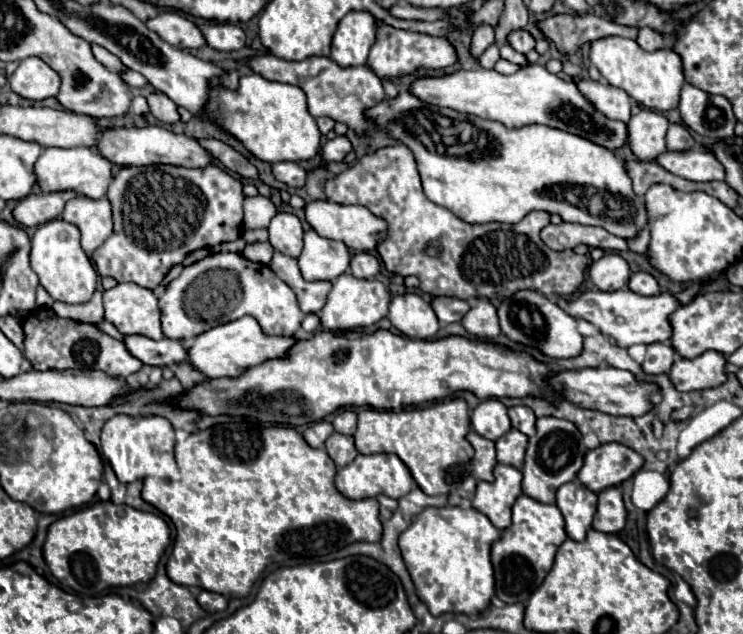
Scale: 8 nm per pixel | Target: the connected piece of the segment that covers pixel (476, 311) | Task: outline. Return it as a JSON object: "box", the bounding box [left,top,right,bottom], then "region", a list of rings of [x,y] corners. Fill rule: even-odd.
{"box":[462,300,500,338],"region":[[[478,300],[478,304],[464,316],[462,326],[478,338],[496,338],[500,334],[498,314],[490,300]]]}

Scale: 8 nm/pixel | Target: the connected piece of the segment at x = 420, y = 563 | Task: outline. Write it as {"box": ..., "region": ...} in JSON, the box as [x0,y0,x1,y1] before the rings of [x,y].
{"box":[400,506,500,616],"region":[[[460,506],[426,508],[400,534],[400,550],[416,594],[434,616],[446,612],[474,616],[490,606],[494,596],[490,548],[498,538],[500,530],[494,528],[484,514]]]}

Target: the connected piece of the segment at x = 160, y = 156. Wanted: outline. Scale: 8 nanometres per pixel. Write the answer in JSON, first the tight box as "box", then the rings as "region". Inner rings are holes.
{"box":[92,126,212,168],"region":[[[144,126],[144,128],[108,128],[102,132],[98,146],[92,146],[96,154],[102,154],[112,164],[120,166],[148,166],[148,164],[174,164],[186,168],[202,168],[212,162],[212,156],[198,146],[194,138],[174,134],[160,126]]]}

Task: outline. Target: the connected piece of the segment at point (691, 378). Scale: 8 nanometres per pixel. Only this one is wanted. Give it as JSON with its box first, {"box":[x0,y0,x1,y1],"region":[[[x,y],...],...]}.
{"box":[668,350,726,392],"region":[[[708,350],[694,360],[676,358],[668,376],[676,386],[676,390],[682,392],[716,388],[726,382],[724,366],[726,366],[726,358],[720,352]]]}

